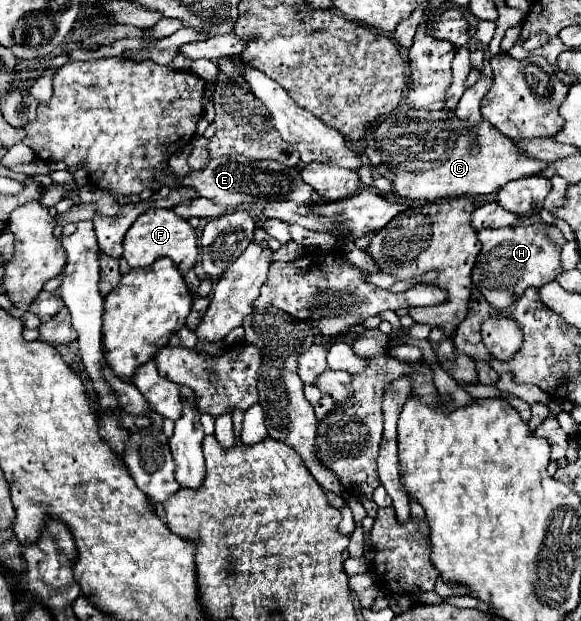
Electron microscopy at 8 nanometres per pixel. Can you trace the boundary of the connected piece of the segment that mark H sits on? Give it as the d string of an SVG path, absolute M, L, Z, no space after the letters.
M533 223L533 225L513 225L499 229L481 229L481 253L477 257L477 265L473 267L473 285L483 293L483 297L495 309L507 309L513 305L529 287L539 287L553 281L561 269L561 247L555 245L547 229L549 223Z

